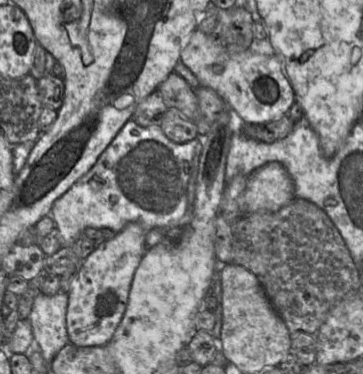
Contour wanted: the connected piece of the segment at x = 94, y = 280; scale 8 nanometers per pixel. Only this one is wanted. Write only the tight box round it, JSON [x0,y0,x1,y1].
[66,223,147,347]

